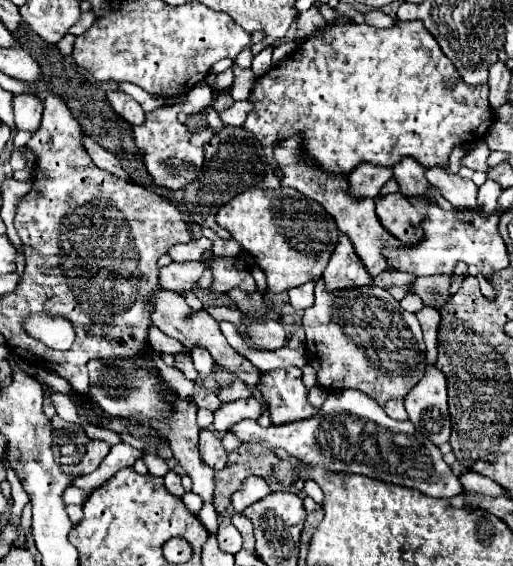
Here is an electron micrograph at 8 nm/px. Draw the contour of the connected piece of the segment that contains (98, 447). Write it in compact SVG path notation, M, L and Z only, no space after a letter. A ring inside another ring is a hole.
M90 440L88 446L86 446L86 454L84 454L82 462L76 464L76 466L62 466L62 468L64 470L78 470L80 474L82 472L90 474L90 472L94 472L100 466L100 462L108 454L108 450L110 450L108 442L104 442L104 440Z

